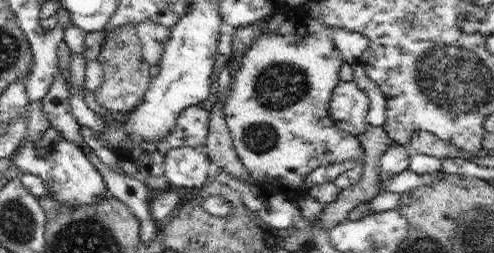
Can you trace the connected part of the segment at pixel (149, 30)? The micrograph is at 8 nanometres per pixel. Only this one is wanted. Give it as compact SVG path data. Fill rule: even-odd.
M145 19L137 24L135 29L141 43L143 59L150 66L158 65L165 50L165 43L171 35L170 28L151 19Z

